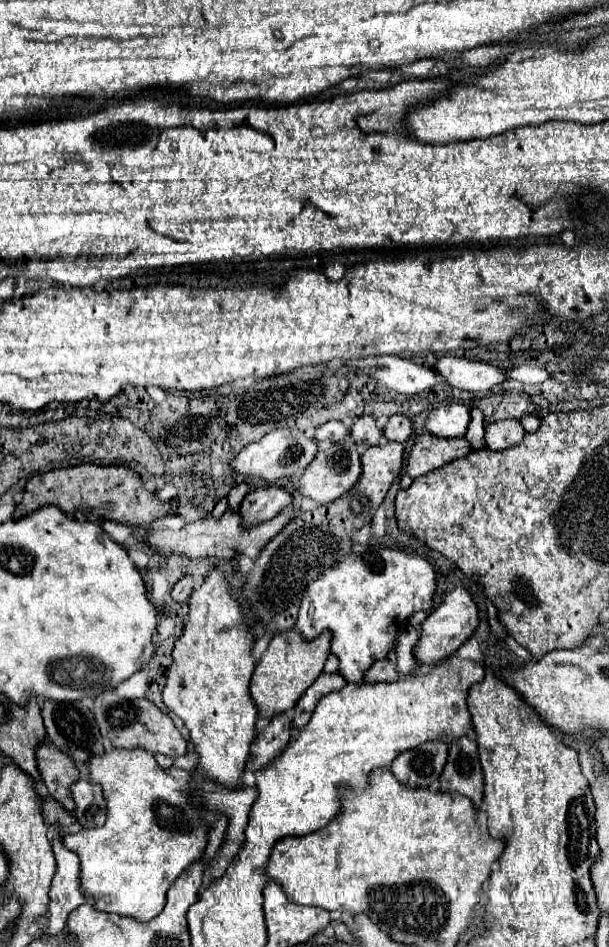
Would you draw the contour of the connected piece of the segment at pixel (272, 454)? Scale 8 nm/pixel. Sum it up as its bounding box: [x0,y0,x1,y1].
[231,429,319,483]

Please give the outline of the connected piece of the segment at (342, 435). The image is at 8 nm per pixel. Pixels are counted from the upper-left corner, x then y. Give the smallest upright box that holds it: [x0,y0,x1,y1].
[315,421,349,443]

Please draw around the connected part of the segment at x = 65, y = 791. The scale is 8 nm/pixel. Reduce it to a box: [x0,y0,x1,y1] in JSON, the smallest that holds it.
[37,741,79,811]

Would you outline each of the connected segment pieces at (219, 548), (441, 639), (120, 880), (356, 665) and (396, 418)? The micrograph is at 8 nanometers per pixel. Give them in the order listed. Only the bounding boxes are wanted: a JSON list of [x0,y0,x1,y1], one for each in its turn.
[[147,509,297,559],[415,587,479,665],[63,747,257,921],[297,541,437,683],[383,415,413,443]]

